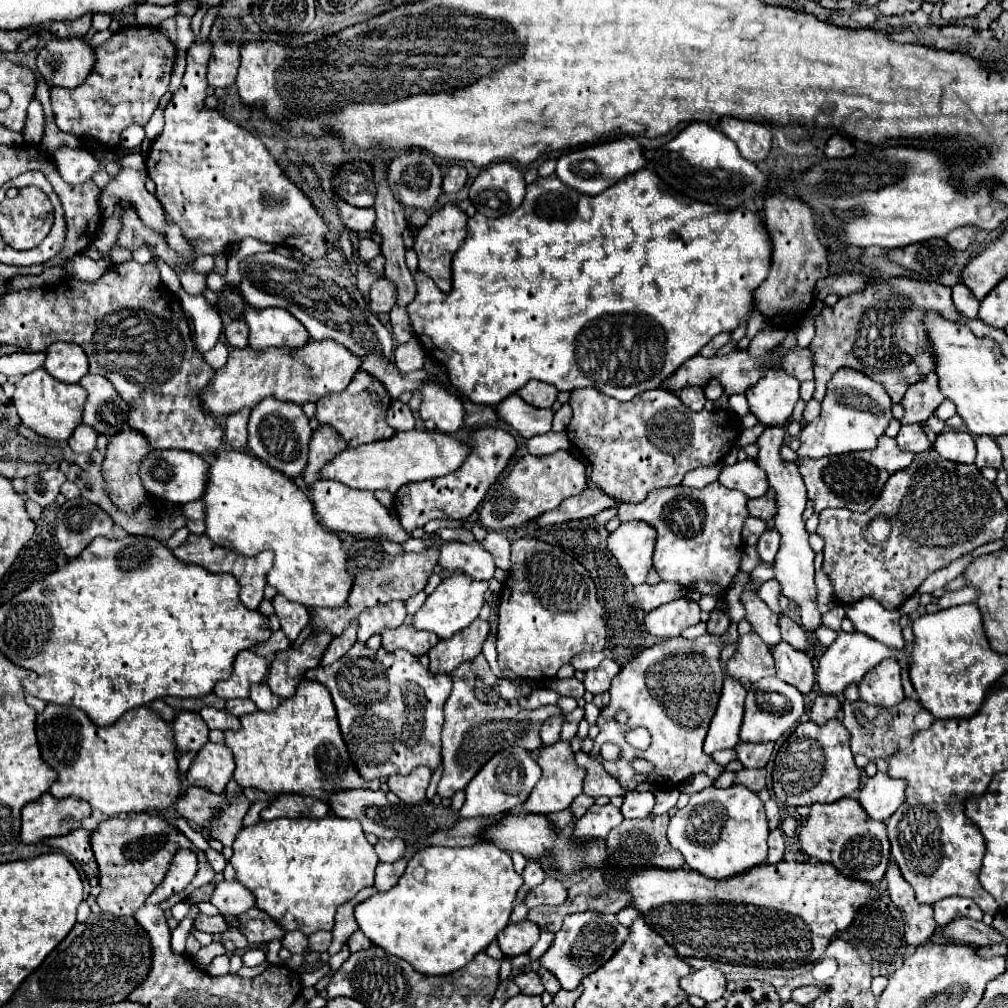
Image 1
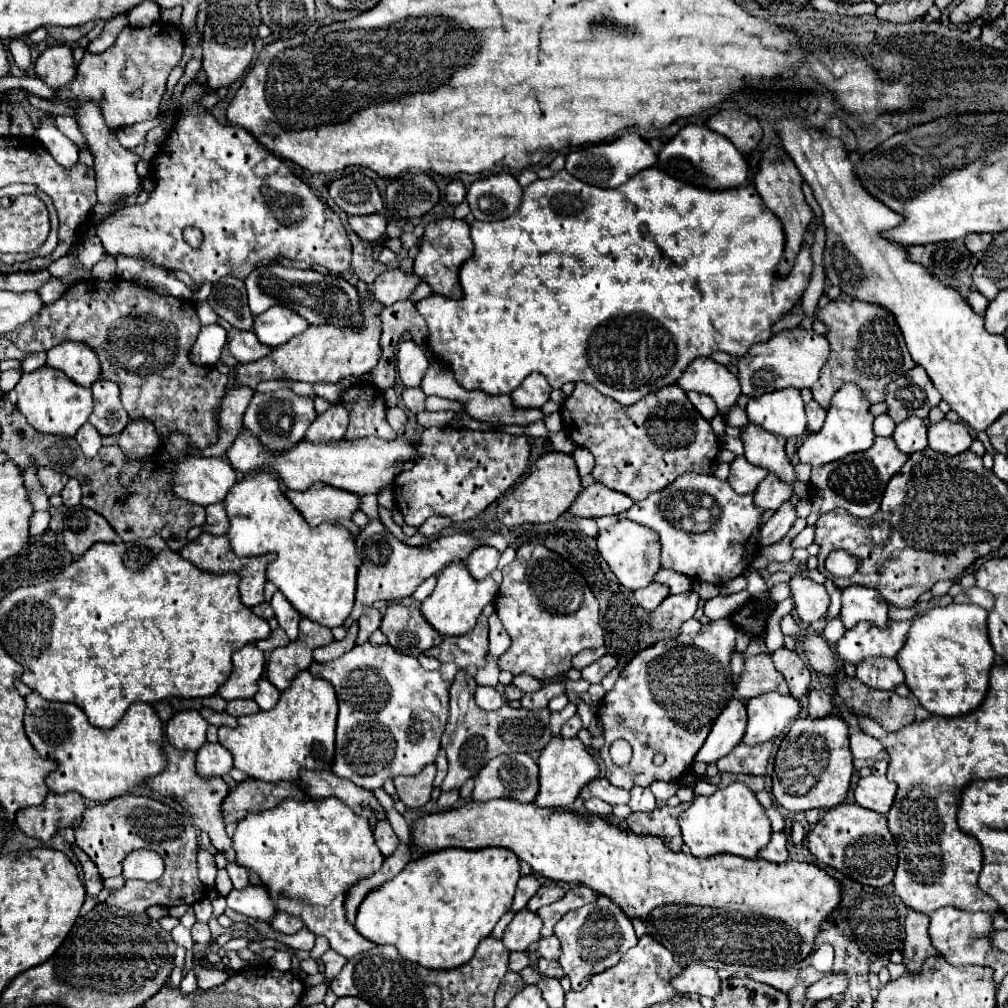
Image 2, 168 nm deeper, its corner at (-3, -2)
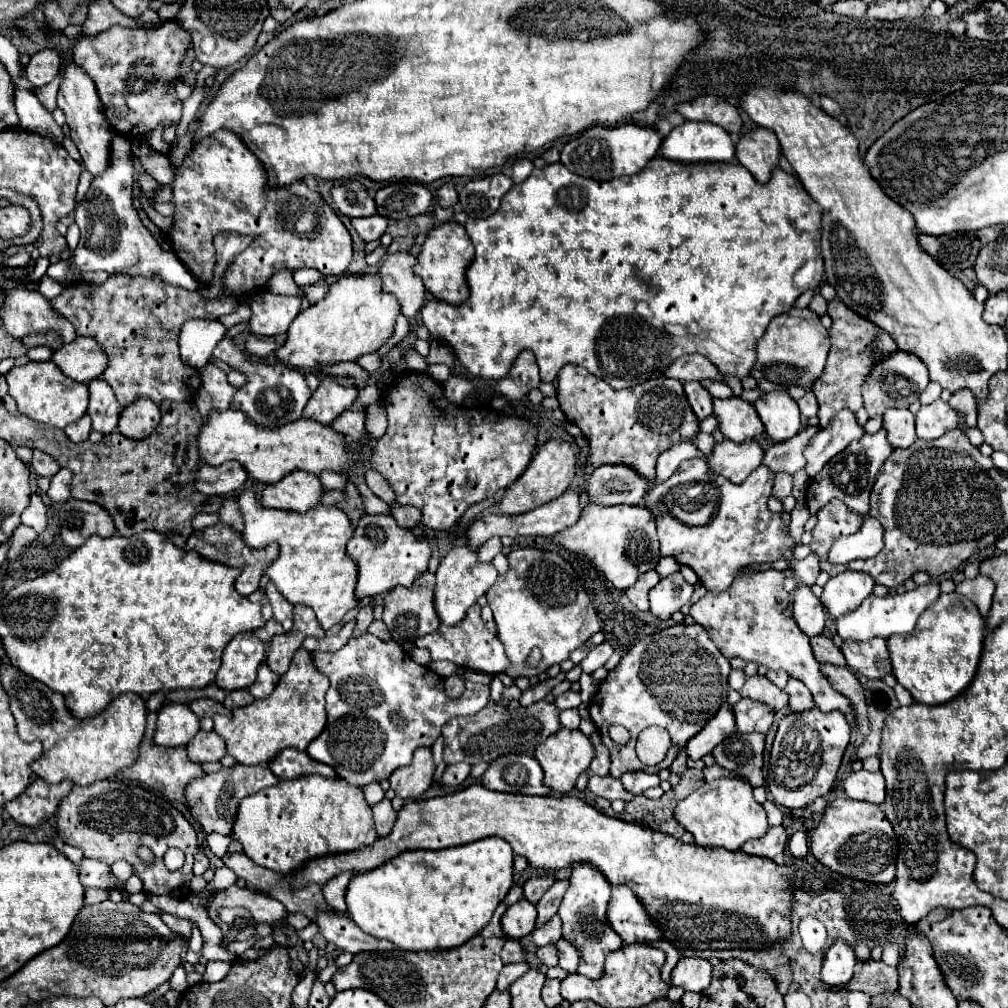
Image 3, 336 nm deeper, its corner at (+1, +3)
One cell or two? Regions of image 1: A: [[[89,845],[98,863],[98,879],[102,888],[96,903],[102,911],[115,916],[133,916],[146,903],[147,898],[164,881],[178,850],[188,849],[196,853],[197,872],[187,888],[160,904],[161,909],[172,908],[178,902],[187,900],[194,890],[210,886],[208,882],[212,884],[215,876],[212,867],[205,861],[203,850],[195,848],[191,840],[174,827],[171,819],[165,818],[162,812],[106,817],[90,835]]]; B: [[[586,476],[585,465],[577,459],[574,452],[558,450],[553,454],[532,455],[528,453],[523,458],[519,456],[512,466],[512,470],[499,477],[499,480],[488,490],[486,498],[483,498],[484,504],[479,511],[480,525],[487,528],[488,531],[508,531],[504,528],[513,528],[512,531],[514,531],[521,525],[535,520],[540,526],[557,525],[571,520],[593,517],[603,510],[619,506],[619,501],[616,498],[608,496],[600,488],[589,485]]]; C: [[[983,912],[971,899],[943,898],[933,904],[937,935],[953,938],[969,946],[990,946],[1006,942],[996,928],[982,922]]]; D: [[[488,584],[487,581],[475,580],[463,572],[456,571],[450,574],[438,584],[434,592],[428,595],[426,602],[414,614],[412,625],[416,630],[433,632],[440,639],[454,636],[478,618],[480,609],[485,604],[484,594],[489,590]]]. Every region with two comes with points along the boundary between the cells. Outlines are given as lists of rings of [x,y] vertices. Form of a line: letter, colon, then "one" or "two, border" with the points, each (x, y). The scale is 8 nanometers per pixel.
A: one
B: two, border (588, 484), (576, 495), (568, 497), (557, 507), (546, 511), (535, 519)
C: two, border (981, 921), (959, 916), (947, 926), (937, 929)
D: one

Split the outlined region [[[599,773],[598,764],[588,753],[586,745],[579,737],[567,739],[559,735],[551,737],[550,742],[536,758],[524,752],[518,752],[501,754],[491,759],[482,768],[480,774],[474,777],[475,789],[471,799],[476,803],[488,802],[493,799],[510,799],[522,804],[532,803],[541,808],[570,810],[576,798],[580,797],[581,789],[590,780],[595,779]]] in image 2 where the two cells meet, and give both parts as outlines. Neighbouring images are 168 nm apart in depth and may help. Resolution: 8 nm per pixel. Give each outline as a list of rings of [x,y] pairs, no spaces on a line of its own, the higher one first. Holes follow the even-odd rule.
[[[551,737],[535,761],[538,765],[539,790],[532,804],[541,808],[570,810],[576,798],[580,797],[581,789],[600,773],[598,764],[579,737]]]
[[[524,752],[501,754],[491,759],[478,776],[474,777],[474,790],[472,802],[488,802],[493,799],[510,799],[522,804],[535,801],[539,790],[538,765],[535,756]]]

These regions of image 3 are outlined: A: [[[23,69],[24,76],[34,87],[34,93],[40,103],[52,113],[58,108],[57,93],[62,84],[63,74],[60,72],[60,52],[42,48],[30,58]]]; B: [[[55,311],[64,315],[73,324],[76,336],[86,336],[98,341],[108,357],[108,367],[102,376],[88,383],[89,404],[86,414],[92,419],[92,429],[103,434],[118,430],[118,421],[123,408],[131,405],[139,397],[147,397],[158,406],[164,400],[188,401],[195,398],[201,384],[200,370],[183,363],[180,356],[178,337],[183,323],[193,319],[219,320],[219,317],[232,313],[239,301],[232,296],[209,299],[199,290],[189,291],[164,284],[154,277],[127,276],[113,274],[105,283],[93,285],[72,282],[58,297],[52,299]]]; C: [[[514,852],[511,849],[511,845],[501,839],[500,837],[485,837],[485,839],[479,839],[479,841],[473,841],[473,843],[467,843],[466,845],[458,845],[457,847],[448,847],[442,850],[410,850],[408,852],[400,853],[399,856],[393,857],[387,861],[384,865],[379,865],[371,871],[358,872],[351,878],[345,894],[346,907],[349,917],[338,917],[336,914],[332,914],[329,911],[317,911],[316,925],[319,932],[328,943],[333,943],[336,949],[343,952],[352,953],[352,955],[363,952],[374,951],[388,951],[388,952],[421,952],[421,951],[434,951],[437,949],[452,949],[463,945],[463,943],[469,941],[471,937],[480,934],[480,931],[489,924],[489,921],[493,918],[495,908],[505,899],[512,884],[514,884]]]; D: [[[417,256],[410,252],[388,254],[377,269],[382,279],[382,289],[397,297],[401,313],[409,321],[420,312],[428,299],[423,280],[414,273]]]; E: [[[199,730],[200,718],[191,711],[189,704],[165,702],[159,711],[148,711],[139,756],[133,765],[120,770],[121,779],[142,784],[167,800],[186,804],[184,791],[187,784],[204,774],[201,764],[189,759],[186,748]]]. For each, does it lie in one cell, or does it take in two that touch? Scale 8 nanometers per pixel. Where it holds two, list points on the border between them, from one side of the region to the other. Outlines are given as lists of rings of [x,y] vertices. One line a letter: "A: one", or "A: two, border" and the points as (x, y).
A: two, border (60, 72), (49, 82), (34, 88)
B: two, border (102, 376), (112, 389), (116, 400), (123, 407)
C: two, border (349, 916), (365, 932), (377, 938), (389, 940), (401, 950)
D: one
E: two, border (156, 712), (153, 741), (165, 746), (185, 746)

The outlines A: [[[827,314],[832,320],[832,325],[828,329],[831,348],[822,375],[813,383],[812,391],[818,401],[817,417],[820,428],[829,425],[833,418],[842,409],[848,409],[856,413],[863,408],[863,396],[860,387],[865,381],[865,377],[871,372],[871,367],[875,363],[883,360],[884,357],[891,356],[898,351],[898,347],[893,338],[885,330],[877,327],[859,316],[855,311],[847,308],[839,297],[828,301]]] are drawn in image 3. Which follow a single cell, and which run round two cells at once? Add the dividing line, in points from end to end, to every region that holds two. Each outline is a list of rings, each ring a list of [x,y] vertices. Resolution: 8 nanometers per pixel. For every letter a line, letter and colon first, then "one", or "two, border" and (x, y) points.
A: one

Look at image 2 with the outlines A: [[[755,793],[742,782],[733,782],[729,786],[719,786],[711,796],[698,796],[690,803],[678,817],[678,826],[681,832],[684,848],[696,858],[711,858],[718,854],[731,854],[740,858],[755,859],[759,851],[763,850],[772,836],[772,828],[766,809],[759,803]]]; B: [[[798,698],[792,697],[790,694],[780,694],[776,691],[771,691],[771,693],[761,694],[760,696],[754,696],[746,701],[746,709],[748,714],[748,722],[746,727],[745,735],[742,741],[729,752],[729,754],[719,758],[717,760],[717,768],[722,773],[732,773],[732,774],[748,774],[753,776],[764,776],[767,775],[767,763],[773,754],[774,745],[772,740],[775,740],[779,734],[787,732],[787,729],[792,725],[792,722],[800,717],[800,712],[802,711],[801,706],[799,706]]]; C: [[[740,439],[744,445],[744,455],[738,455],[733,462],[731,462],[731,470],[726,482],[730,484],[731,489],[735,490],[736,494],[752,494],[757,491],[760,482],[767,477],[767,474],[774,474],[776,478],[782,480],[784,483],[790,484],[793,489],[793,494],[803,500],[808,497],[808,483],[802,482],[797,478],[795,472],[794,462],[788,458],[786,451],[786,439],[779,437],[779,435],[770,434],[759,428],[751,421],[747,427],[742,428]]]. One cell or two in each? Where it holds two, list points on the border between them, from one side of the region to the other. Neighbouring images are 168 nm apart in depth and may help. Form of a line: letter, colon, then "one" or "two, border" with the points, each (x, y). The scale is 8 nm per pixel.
A: one
B: two, border (742, 741), (748, 745), (771, 741)
C: two, border (744, 455), (750, 463), (763, 467), (768, 472)

